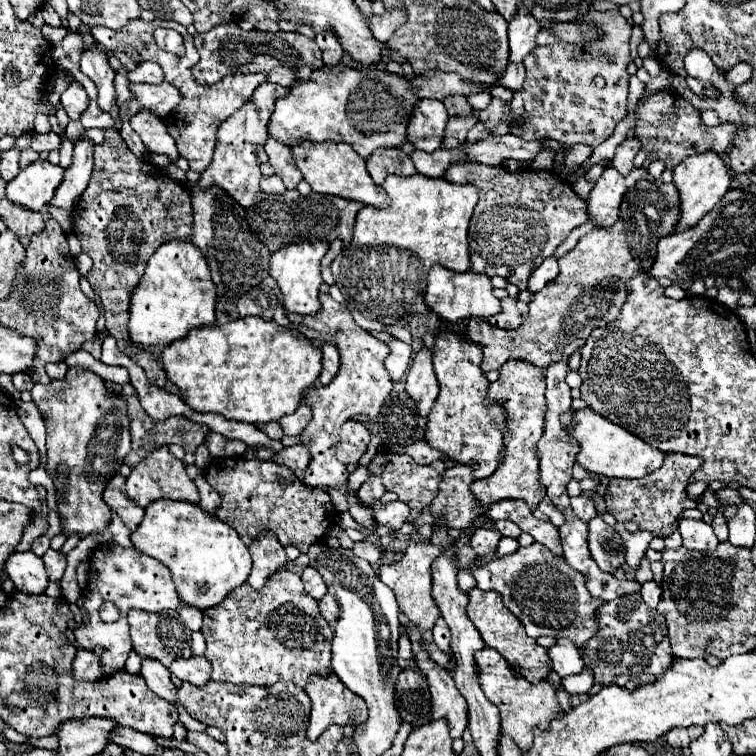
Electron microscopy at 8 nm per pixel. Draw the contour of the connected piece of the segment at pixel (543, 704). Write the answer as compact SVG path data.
M486 647L480 653L476 653L476 665L480 669L478 681L480 681L486 697L500 709L502 731L506 731L522 751L528 751L532 747L534 727L548 729L552 719L564 717L564 709L558 703L556 689L548 681L542 681L538 685L528 683L520 673L516 673L508 665L508 661L496 649Z

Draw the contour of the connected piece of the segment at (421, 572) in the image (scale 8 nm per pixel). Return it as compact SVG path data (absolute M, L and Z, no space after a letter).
M412 543L408 545L408 549L404 551L404 557L396 563L390 563L390 565L382 565L380 571L378 571L378 577L390 587L394 589L394 595L398 599L398 607L400 611L404 611L404 615L408 619L414 621L414 625L424 633L424 643L428 645L428 651L432 653L432 659L446 671L450 671L450 661L452 657L444 651L440 651L436 647L436 643L432 641L432 627L436 623L436 619L440 617L440 611L430 595L430 589L432 589L432 573L430 573L430 565L434 563L436 557L440 557L442 553L442 547L434 545L434 543Z

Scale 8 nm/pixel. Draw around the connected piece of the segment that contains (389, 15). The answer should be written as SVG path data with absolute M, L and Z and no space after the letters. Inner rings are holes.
M386 9L382 15L374 15L370 19L370 29L374 33L374 37L378 41L388 41L390 35L400 27L404 25L404 21L408 19L408 13L406 9Z

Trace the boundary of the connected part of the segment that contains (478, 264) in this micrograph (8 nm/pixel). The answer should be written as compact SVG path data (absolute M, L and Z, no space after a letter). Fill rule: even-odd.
M466 161L460 165L452 165L444 179L452 183L472 183L480 189L480 201L474 209L474 215L470 219L470 255L472 255L472 271L484 273L488 277L500 275L508 283L516 285L518 289L526 289L526 281L530 273L542 265L546 257L552 257L556 247L568 237L568 233L588 221L586 215L586 201L578 197L570 183L562 181L552 171L536 171L536 169L524 169L524 171L506 171L502 165L484 165L478 161ZM552 181L560 181L560 193L556 193L556 187L552 187Z

